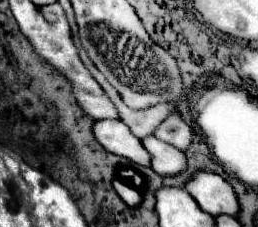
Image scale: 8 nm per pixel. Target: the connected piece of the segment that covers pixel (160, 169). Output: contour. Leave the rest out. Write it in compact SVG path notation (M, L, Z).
M150 135L148 139L142 139L142 145L152 155L150 167L156 173L160 173L160 175L176 175L176 173L182 173L186 169L186 157L176 147L168 145L168 143L162 143L154 135Z

